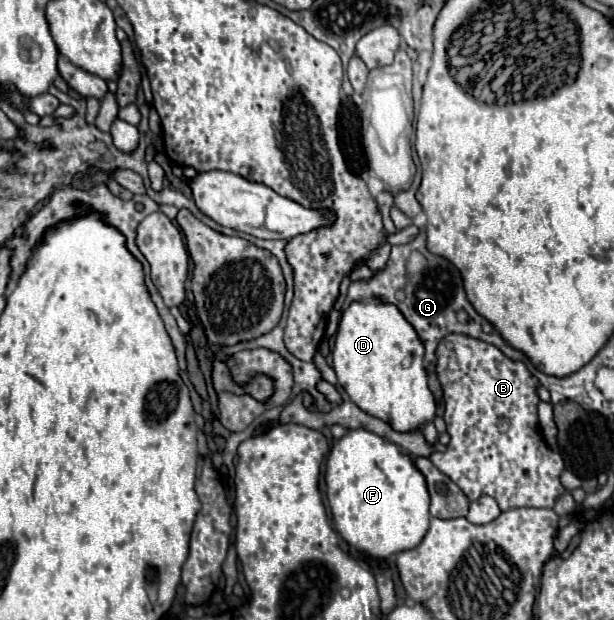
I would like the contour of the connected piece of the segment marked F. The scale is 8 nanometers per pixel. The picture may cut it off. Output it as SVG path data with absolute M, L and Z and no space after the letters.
M350 430L332 446L324 480L334 528L356 550L384 560L416 548L424 538L430 496L424 476L404 448L368 430Z

